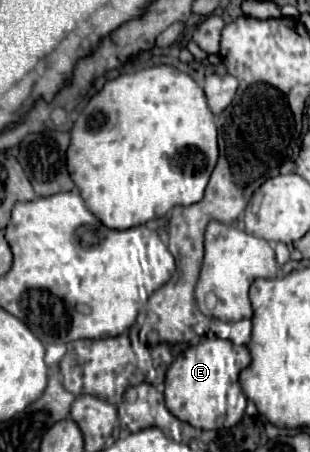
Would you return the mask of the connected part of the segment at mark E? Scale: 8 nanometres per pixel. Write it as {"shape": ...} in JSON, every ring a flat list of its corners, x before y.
{"shape":[[202,337,196,346,190,346,166,372,166,408,180,420,194,428,214,430,230,428,245,415,247,398,238,382,240,372,251,362,249,350,234,347,230,340]]}

